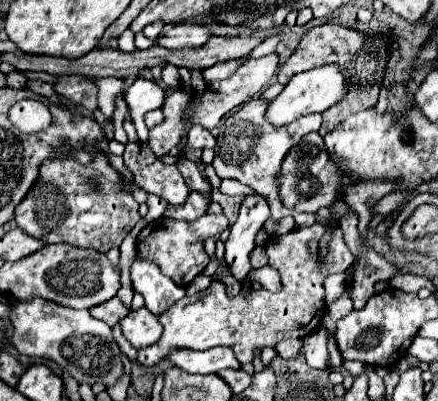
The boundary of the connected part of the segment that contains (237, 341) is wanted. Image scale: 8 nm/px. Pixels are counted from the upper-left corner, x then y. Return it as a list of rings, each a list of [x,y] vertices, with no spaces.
[[[316,222],[308,228],[298,228],[282,236],[270,236],[266,242],[266,254],[268,264],[280,272],[280,292],[272,294],[268,290],[250,288],[230,298],[226,296],[226,286],[222,282],[212,282],[210,288],[198,292],[196,296],[184,296],[160,316],[164,332],[154,346],[138,350],[138,362],[142,362],[144,366],[152,366],[160,362],[172,348],[208,350],[214,346],[228,346],[234,350],[240,364],[248,364],[264,348],[276,348],[276,344],[282,340],[306,338],[308,334],[316,332],[326,308],[324,280],[330,274],[348,270],[354,262],[354,256],[346,246],[340,228],[330,230],[330,240],[324,254],[320,250],[310,250],[310,242],[320,244],[326,232],[328,228]]]

